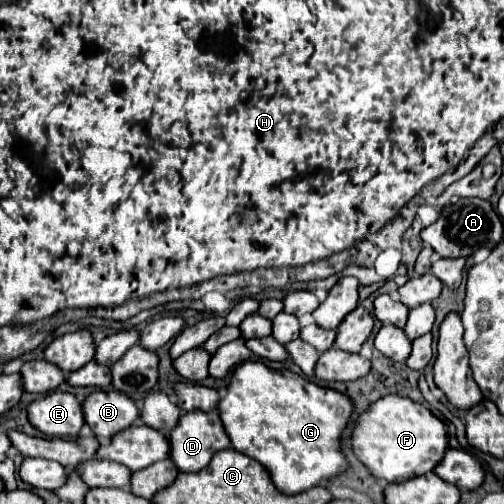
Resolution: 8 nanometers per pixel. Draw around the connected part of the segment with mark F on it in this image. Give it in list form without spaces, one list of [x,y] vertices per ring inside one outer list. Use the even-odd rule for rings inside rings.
[[[391,394],[373,402],[371,408],[359,416],[353,430],[353,450],[375,478],[389,484],[407,482],[409,478],[417,478],[437,468],[441,454],[449,450],[447,424],[423,404]]]

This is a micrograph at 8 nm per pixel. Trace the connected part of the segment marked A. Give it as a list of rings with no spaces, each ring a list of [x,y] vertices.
[[[459,198],[445,206],[437,222],[421,230],[421,240],[429,244],[441,258],[467,258],[479,248],[495,248],[503,238],[503,222],[487,200],[481,198]]]

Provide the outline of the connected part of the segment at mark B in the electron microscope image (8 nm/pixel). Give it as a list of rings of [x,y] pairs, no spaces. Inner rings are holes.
[[[99,390],[83,400],[83,414],[97,438],[113,438],[133,426],[141,412],[129,396],[117,390]]]

